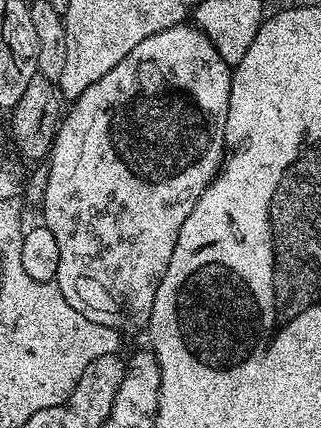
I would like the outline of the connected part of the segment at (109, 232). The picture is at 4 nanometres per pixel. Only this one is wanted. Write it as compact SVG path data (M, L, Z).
M179 25L169 27L136 45L124 61L120 61L100 81L88 85L78 99L69 104L63 114L54 144L48 156L48 185L44 189L44 197L40 204L41 222L56 237L56 246L60 249L60 269L57 285L60 293L64 293L64 301L76 309L88 321L96 321L96 325L108 325L120 333L126 331L145 332L150 325L152 305L156 301L156 289L164 277L164 269L168 269L168 261L172 261L172 249L176 249L176 237L180 237L180 225L184 225L188 213L196 206L200 193L218 176L224 162L226 142L226 114L228 113L228 93L230 92L231 64L223 61L220 53L208 41L208 37L198 30L197 26Z

